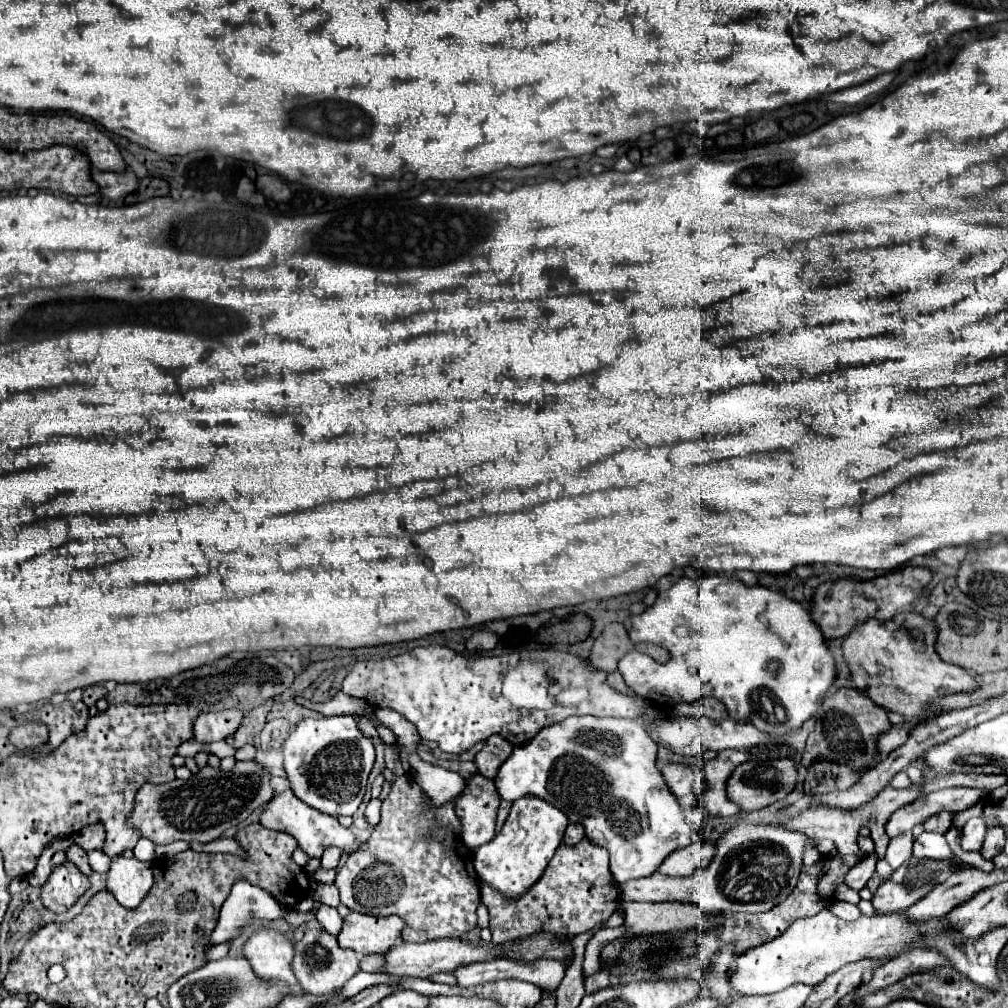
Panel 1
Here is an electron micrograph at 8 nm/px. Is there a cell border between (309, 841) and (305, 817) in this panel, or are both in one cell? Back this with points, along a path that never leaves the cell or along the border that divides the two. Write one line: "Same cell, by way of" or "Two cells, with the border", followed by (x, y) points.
Same cell, by way of (306, 829)

